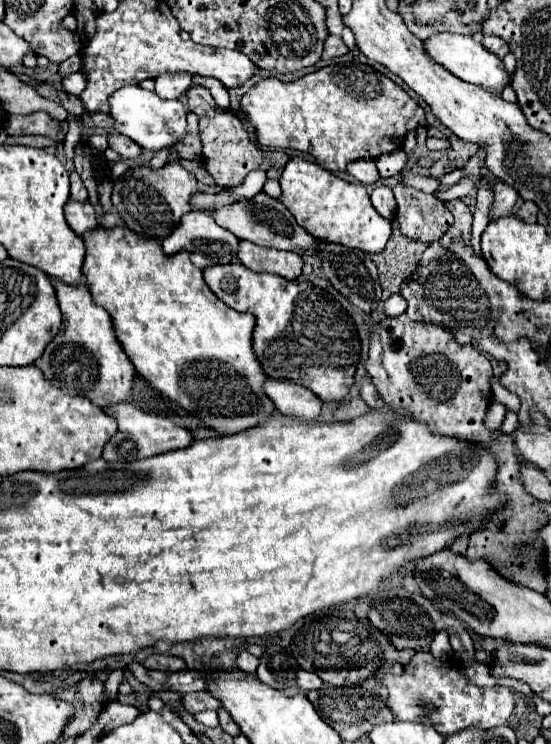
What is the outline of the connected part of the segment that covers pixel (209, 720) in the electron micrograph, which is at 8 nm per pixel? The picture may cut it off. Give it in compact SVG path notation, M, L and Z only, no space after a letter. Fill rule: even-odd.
M203 710L203 712L197 712L195 714L195 720L209 726L209 728L217 728L219 726L219 720L217 720L217 712L215 710Z

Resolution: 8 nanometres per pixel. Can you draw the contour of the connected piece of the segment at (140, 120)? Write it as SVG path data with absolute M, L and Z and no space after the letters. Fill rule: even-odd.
M123 86L111 96L111 116L115 118L115 130L141 148L157 152L163 148L173 148L187 134L187 110L179 100L159 98L153 90L141 86Z

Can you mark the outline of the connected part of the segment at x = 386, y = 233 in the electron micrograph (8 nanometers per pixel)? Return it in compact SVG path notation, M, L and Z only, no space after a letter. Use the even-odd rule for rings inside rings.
M291 158L287 162L279 182L283 190L281 202L311 236L371 254L385 250L385 244L391 238L391 220L383 218L373 208L363 184L347 182L323 170L319 164L305 162L301 158Z

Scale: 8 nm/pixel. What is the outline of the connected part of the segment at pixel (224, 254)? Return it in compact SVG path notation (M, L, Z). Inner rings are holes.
M193 210L193 212L187 212L179 226L175 228L175 232L165 238L163 242L163 252L165 256L173 256L177 254L179 250L187 250L191 254L191 262L197 266L197 268L207 268L207 266L213 266L213 264L229 264L229 262L237 262L235 254L237 254L237 236L227 232L225 228L217 226L215 220L211 216L207 216L205 212L199 212L199 210Z

